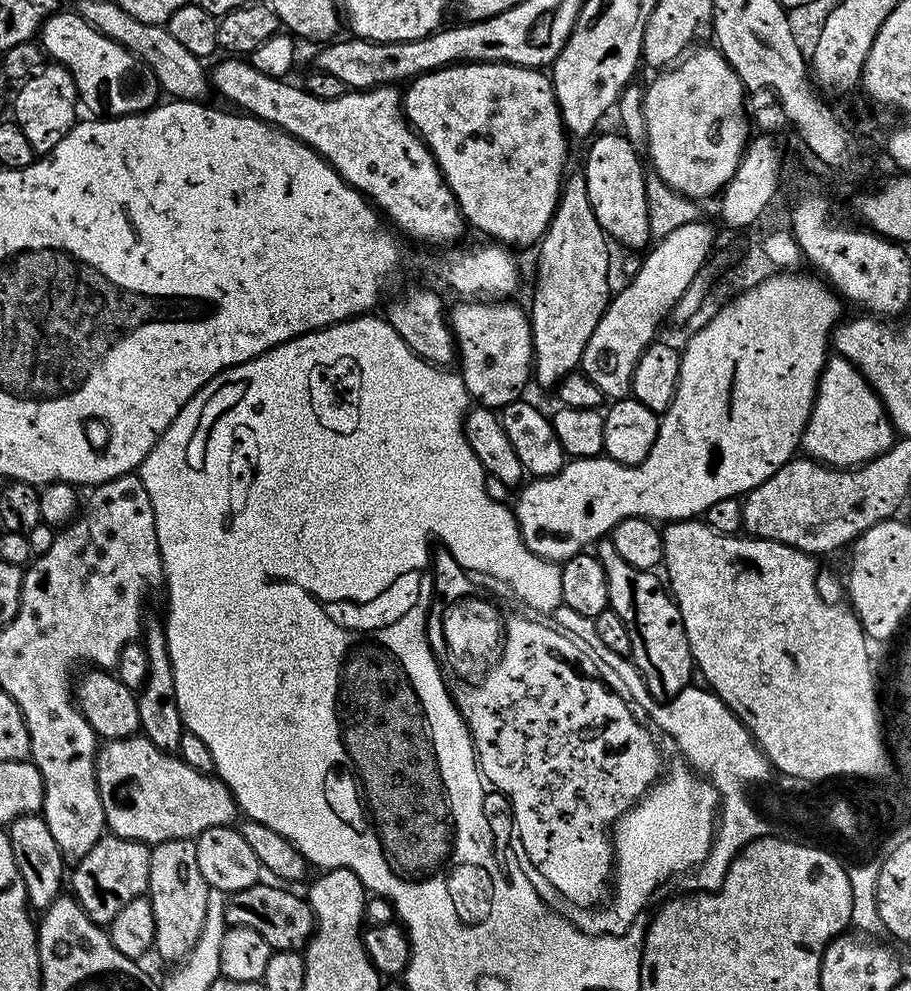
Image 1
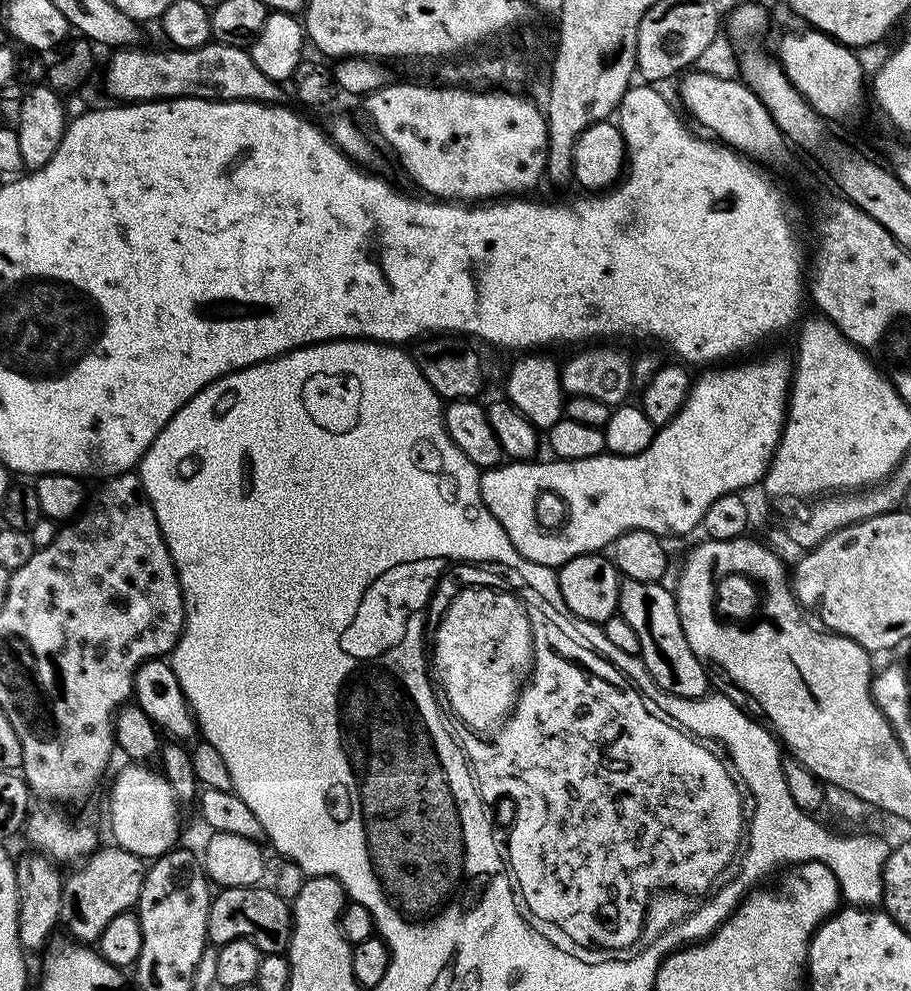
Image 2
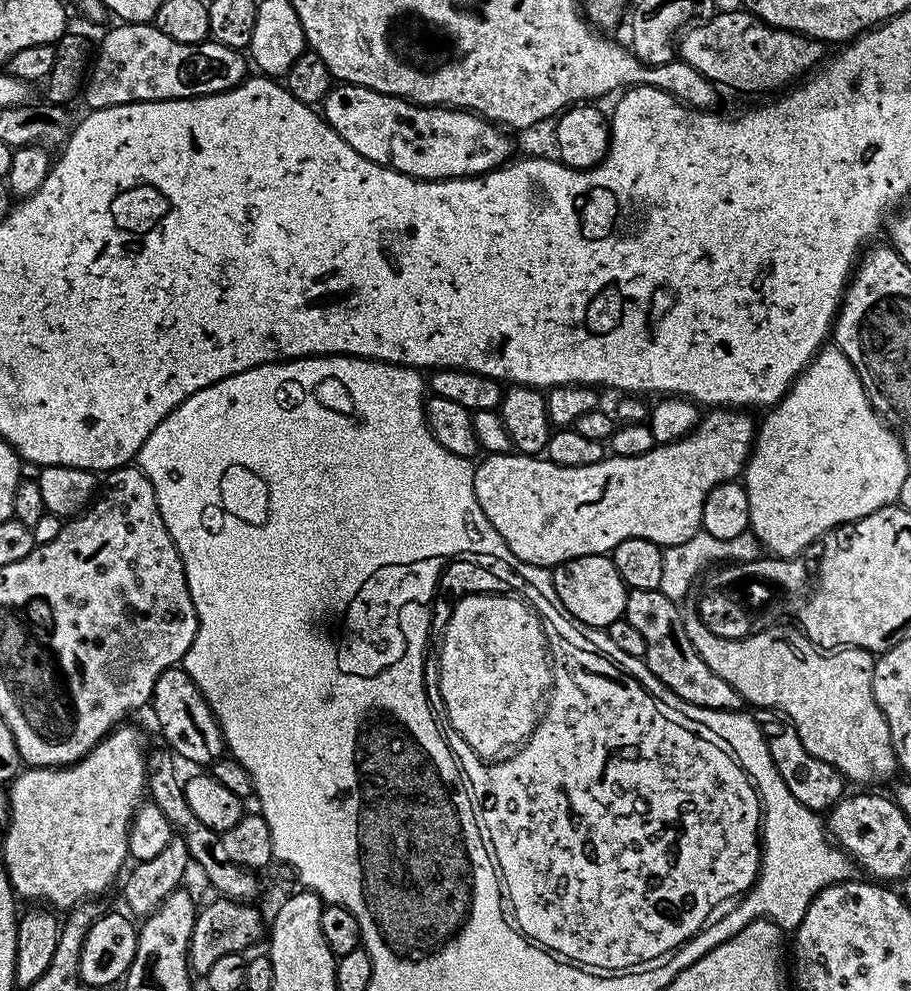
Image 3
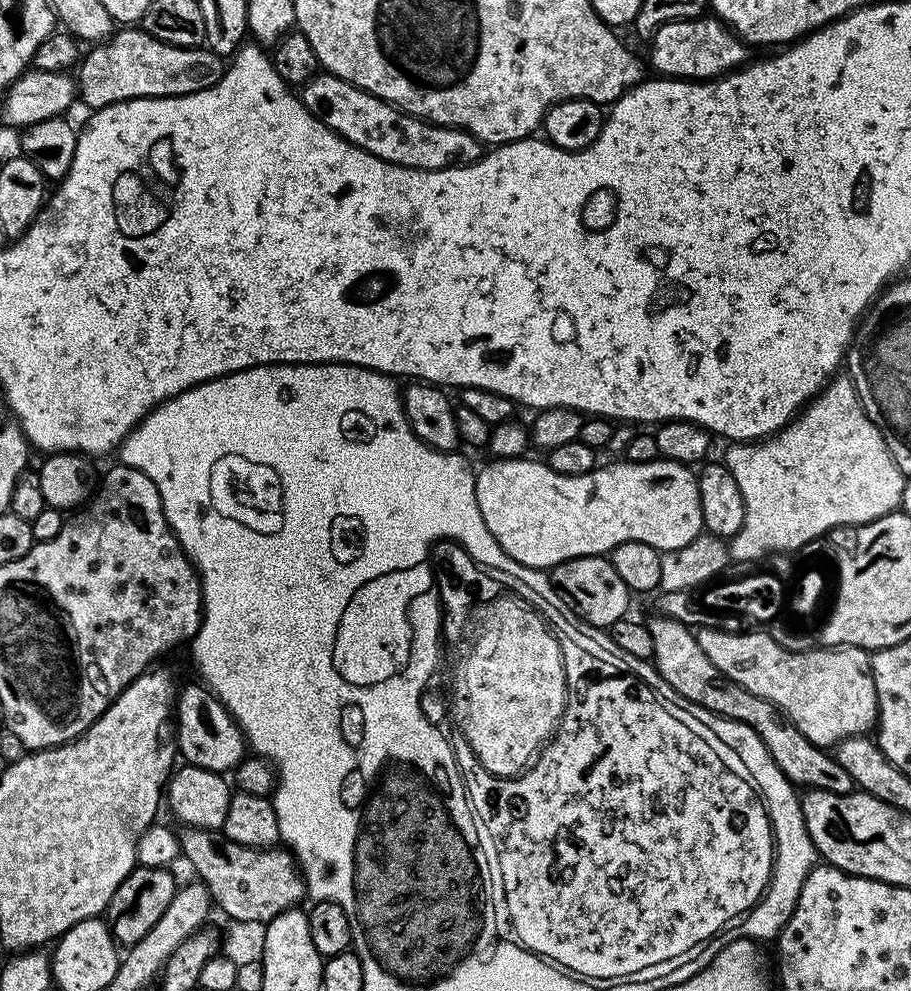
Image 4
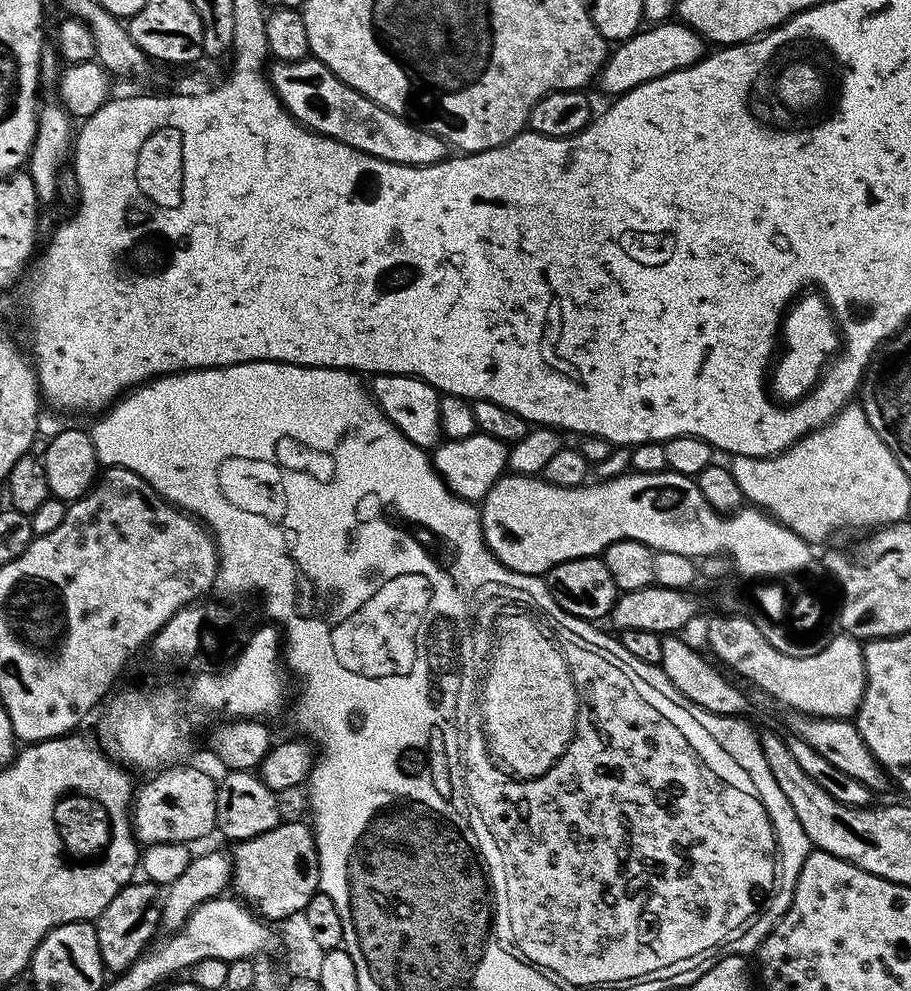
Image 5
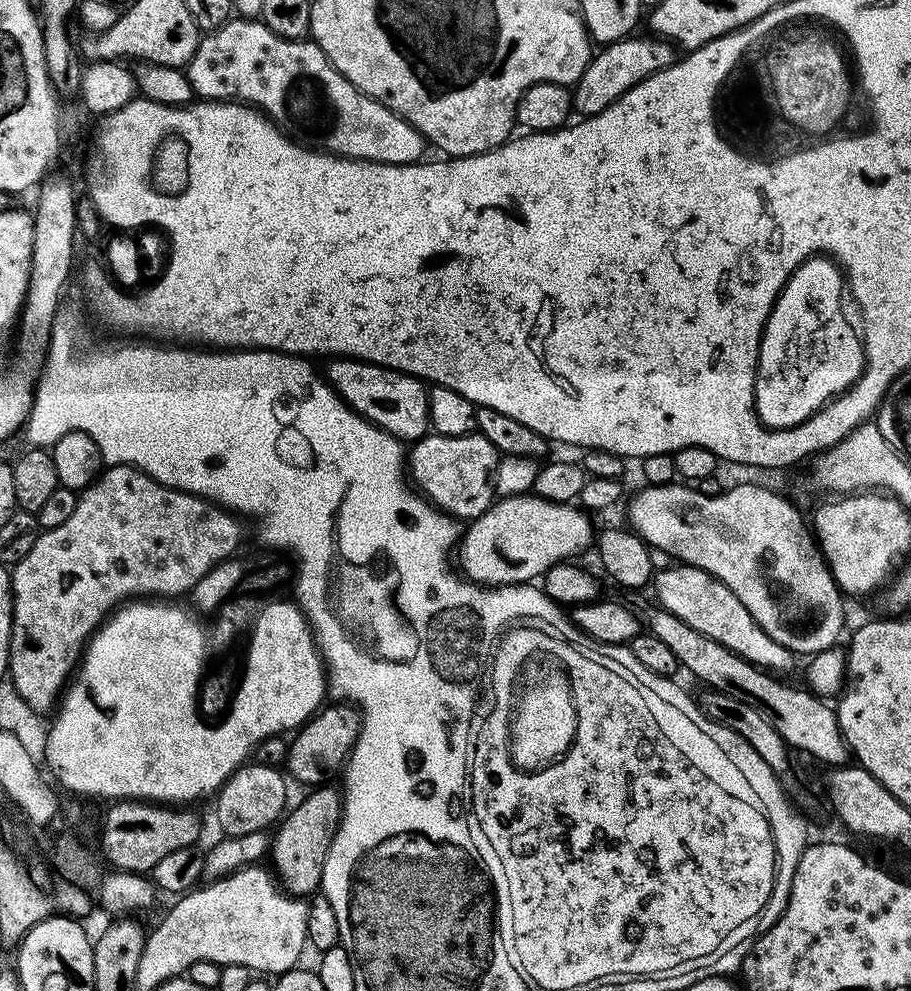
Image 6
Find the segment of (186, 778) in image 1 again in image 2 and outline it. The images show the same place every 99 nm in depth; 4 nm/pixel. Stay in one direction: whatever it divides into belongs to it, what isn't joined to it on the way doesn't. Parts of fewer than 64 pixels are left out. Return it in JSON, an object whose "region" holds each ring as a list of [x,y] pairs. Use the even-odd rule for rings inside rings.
{"region":[[[147,763],[125,764],[125,768],[113,778],[112,793],[108,796],[108,820],[112,823],[115,847],[130,850],[130,854],[141,858],[164,856],[177,847],[182,805],[176,801],[163,771]]]}

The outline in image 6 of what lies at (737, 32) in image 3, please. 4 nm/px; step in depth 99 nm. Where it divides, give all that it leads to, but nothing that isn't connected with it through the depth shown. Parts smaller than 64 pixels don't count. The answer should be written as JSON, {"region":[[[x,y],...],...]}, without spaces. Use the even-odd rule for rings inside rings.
{"region":[[[626,36],[613,44],[603,45],[593,55],[582,78],[578,78],[578,82],[571,89],[573,109],[577,113],[580,112],[581,117],[593,116],[606,110],[606,106],[619,100],[622,94],[626,94],[626,90],[638,86],[638,82],[676,63],[678,52],[669,41],[648,36]]]}

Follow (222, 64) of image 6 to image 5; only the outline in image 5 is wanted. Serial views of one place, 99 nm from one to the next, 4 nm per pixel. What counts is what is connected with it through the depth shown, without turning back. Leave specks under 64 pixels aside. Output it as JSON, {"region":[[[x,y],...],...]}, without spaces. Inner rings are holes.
{"region":[[[318,59],[273,63],[270,79],[287,112],[305,128],[311,128],[321,136],[329,136],[346,146],[354,146],[360,152],[395,164],[437,164],[449,155],[449,145],[442,138],[403,116],[387,112],[370,98],[358,94],[358,90],[346,86],[346,82],[339,80]]]}

